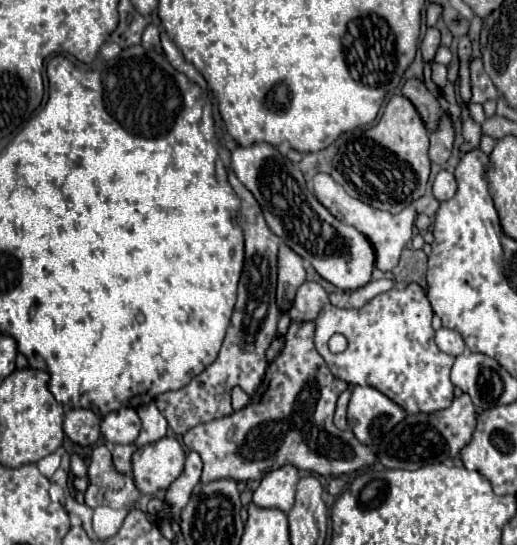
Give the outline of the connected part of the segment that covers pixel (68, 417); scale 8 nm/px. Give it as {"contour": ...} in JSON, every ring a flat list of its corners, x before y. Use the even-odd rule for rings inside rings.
{"contour":[[70,409,64,416,64,433,82,447,94,445,100,437,100,417,88,409]]}

